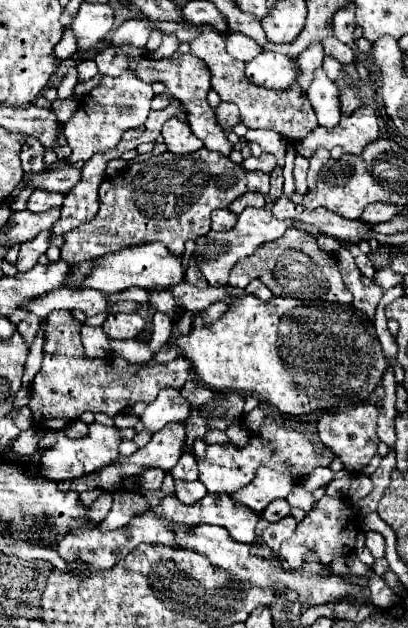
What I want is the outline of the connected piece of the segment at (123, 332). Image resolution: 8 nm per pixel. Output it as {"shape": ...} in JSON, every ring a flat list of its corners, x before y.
{"shape":[[109,314,107,322,103,326,105,334,113,340,125,340,135,338,145,328,145,320,139,314]]}

